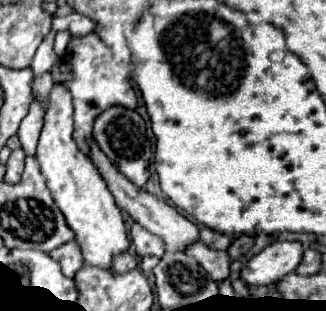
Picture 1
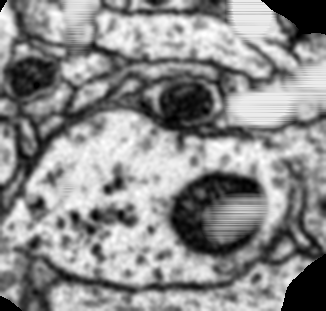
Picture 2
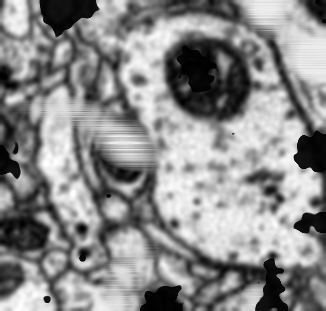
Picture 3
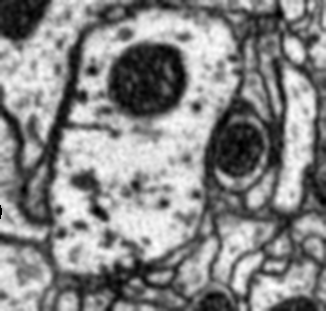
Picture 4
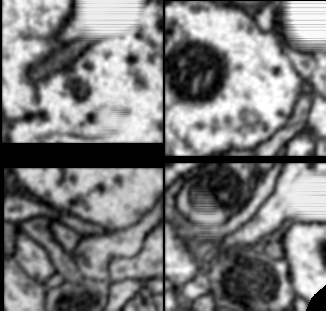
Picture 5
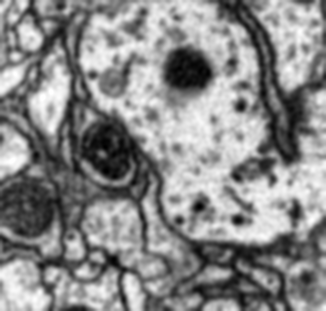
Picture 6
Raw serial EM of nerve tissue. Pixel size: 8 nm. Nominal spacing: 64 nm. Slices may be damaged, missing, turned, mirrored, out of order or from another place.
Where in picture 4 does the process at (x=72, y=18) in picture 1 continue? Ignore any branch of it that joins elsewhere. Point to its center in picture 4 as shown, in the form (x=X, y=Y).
(x=294, y=49)

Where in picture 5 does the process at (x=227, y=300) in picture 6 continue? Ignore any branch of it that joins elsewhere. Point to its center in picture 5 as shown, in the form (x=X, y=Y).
(x=33, y=259)

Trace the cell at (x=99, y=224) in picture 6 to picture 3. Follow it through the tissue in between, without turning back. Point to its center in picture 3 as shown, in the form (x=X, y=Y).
(x=127, y=244)

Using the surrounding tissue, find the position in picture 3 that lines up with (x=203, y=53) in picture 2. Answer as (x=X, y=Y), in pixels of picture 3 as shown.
(x=69, y=164)

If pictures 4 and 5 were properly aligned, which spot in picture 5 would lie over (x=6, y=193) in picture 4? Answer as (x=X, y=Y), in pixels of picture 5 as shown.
(x=13, y=45)

